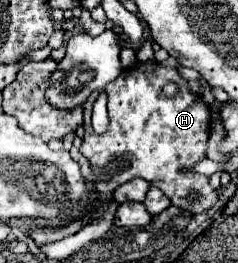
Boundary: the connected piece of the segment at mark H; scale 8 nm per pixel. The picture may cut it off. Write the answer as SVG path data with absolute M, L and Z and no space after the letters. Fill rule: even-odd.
M148 61L122 71L112 83L108 83L108 87L104 87L104 91L108 93L108 129L98 135L90 125L92 105L98 97L98 91L94 91L84 103L86 133L80 147L82 155L90 161L92 173L96 177L92 183L98 201L104 203L112 199L112 193L122 183L140 177L160 187L172 205L180 209L190 209L192 213L210 209L218 201L218 193L210 187L208 177L186 171L204 159L206 141L210 135L210 109L202 97L196 97L188 89L186 79L182 79L172 67ZM166 83L178 85L178 93L174 97L166 97L162 93L162 87ZM190 191L196 191L196 197L190 197Z

